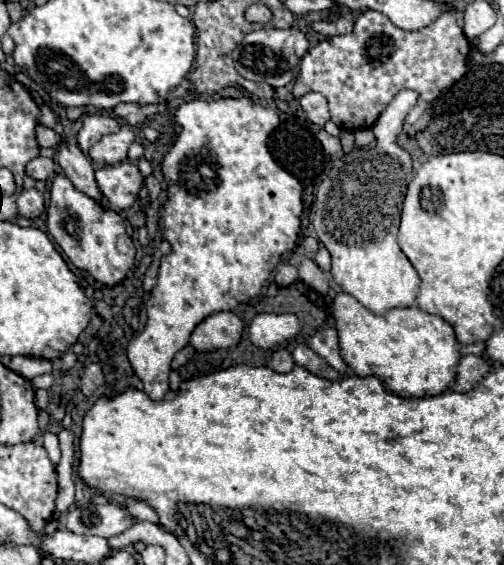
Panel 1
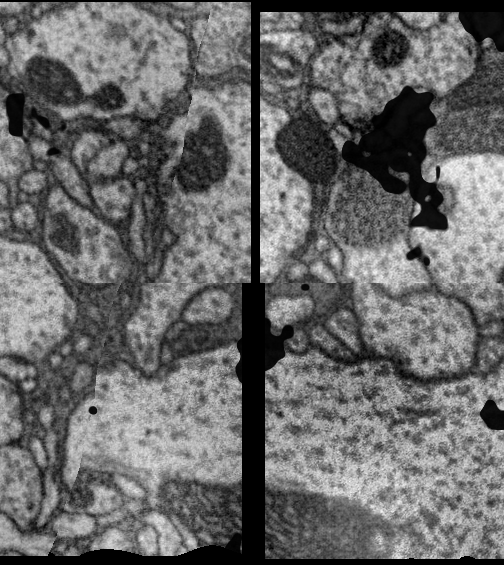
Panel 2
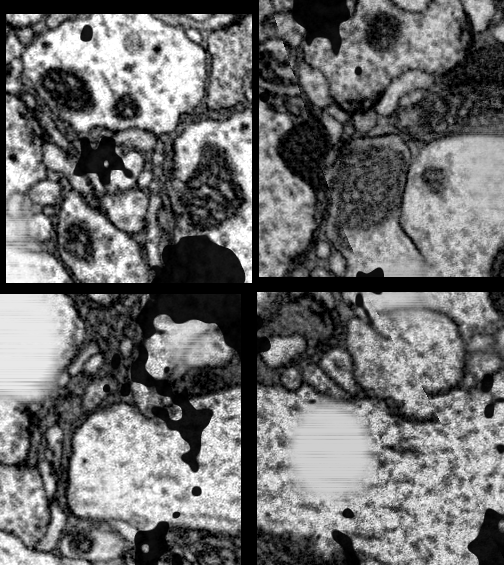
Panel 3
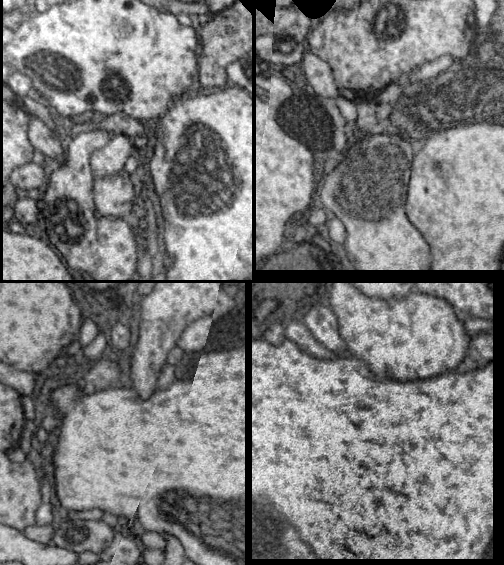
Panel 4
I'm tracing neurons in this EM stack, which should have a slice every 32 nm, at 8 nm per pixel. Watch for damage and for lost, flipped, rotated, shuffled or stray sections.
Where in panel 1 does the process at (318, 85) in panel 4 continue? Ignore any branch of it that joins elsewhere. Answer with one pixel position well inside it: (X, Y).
(317, 109)

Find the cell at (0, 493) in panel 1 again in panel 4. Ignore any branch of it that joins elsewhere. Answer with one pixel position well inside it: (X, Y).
(11, 492)

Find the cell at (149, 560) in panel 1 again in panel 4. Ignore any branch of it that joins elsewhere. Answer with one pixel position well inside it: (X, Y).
(153, 560)

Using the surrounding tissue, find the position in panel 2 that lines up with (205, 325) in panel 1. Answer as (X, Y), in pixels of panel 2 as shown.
(197, 303)

